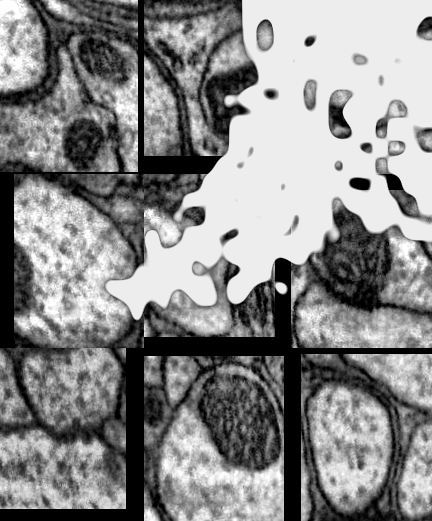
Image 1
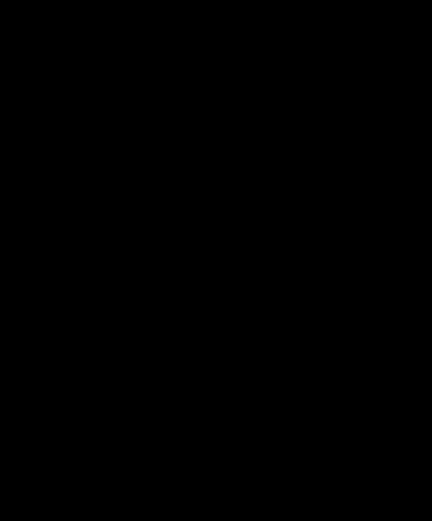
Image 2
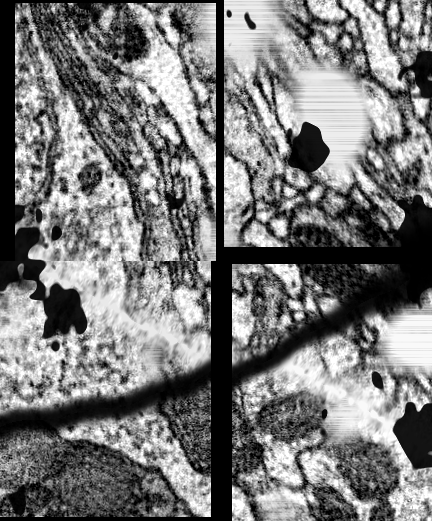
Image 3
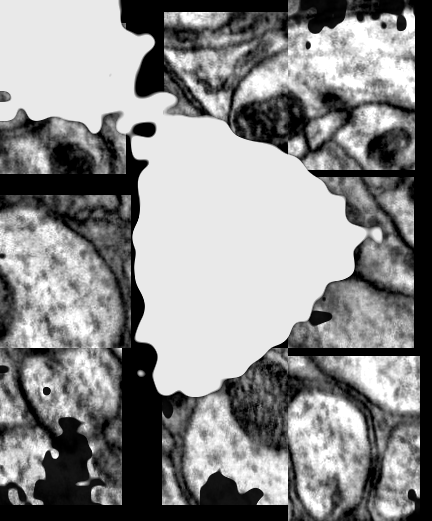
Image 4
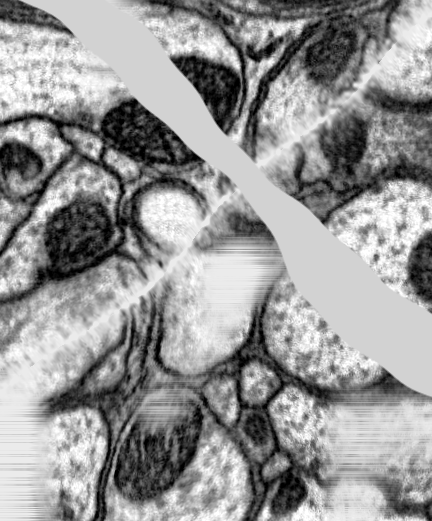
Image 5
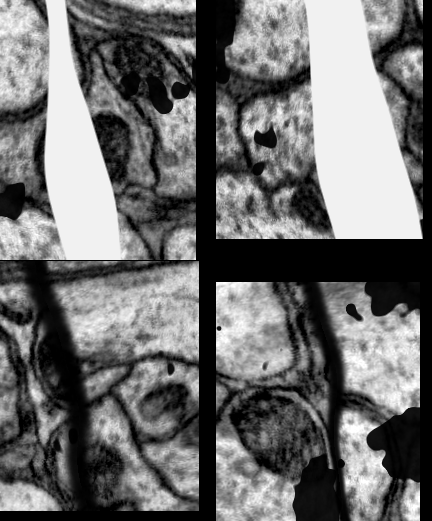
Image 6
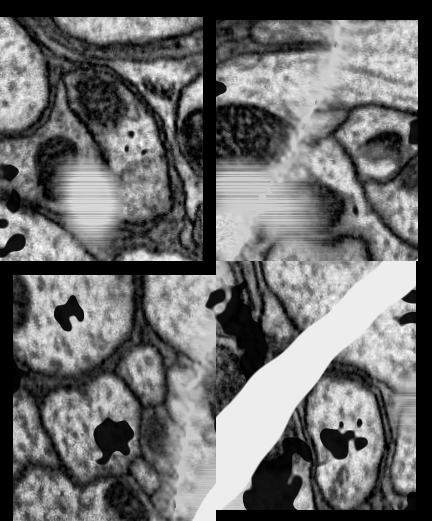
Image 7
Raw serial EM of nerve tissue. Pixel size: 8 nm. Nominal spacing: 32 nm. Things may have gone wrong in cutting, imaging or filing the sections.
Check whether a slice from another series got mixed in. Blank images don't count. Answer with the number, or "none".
3

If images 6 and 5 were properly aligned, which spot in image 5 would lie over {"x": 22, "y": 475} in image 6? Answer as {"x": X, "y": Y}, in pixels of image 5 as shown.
{"x": 209, "y": 244}

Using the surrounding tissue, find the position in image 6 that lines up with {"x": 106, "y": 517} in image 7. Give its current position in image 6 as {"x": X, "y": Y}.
{"x": 294, "y": 224}

